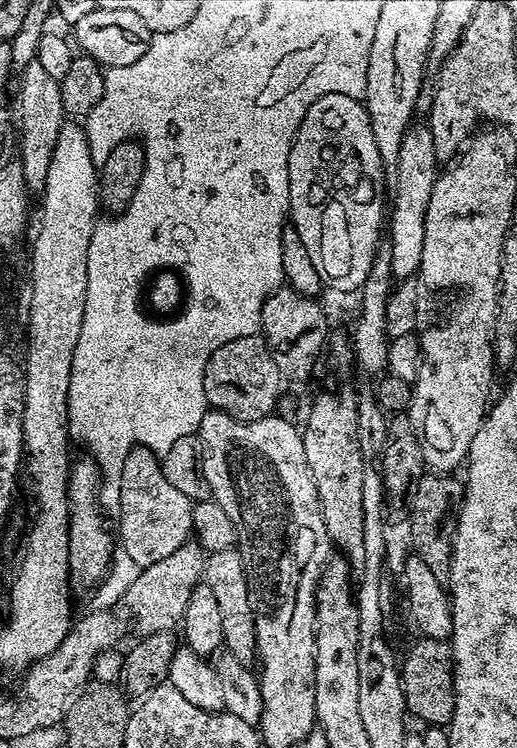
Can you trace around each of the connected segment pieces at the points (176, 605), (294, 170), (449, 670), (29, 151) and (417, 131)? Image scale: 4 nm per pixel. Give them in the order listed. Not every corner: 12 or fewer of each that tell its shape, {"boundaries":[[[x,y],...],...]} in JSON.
{"boundaries":[[[175,545],[122,604],[140,636],[173,631],[204,580],[205,549]],[[326,94],[290,150],[291,227],[327,287],[386,228],[368,109]],[[421,637],[401,663],[408,713],[444,728],[456,706],[448,640]],[[32,60],[19,73],[18,159],[43,193],[66,122],[59,80]],[[434,134],[402,138],[388,214],[391,270],[420,268],[425,216],[440,161]]]}

